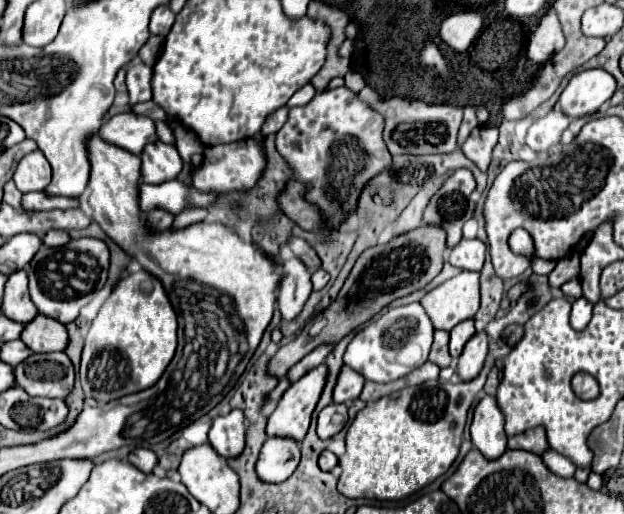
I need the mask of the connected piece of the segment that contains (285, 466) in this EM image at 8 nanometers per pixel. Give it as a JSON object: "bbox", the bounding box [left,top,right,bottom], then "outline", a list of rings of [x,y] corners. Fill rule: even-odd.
{"bbox":[256,438,300,482],"outline":[[[268,438],[256,462],[256,472],[264,482],[284,482],[300,462],[300,446],[290,438]]]}

